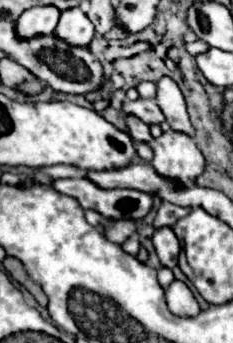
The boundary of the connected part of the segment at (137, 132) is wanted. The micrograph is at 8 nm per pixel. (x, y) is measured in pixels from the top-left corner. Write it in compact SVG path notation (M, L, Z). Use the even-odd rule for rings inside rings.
M125 114L125 124L127 124L129 134L133 136L133 140L135 140L135 142L141 142L141 140L151 142L151 140L153 140L153 138L151 138L151 134L149 134L149 126L147 126L145 122L141 122L137 116Z

